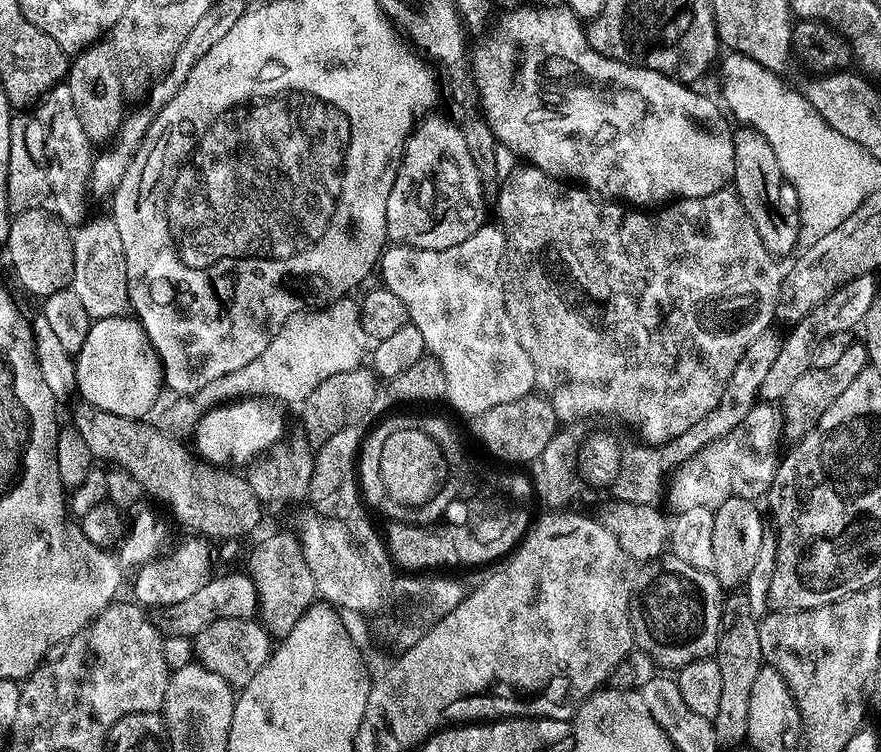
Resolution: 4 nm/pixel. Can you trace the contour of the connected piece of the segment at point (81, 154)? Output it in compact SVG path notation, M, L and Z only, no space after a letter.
M63 97L63 102L55 108L48 125L48 150L53 154L52 160L47 163L45 173L48 182L49 195L52 194L54 208L58 212L57 217L67 227L80 225L88 208L88 180L91 172L92 153L87 147L90 144L89 137L84 133L84 127L77 116L76 104L71 97Z

